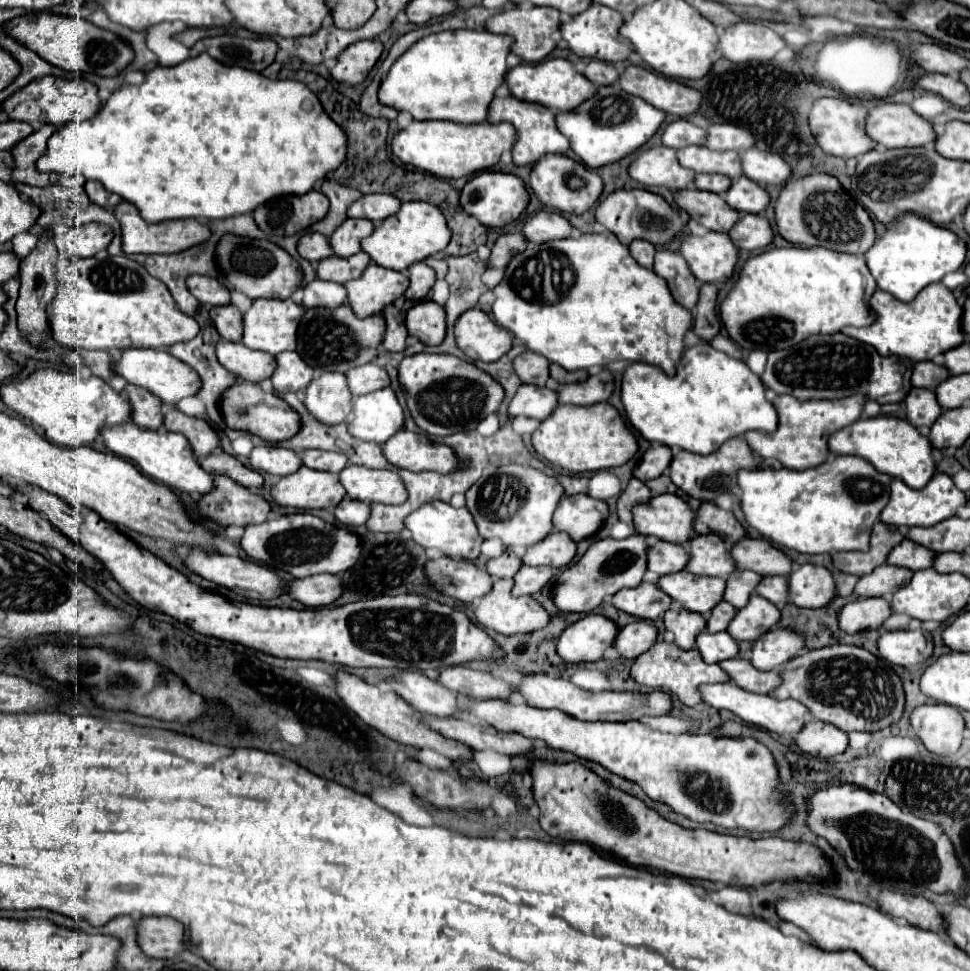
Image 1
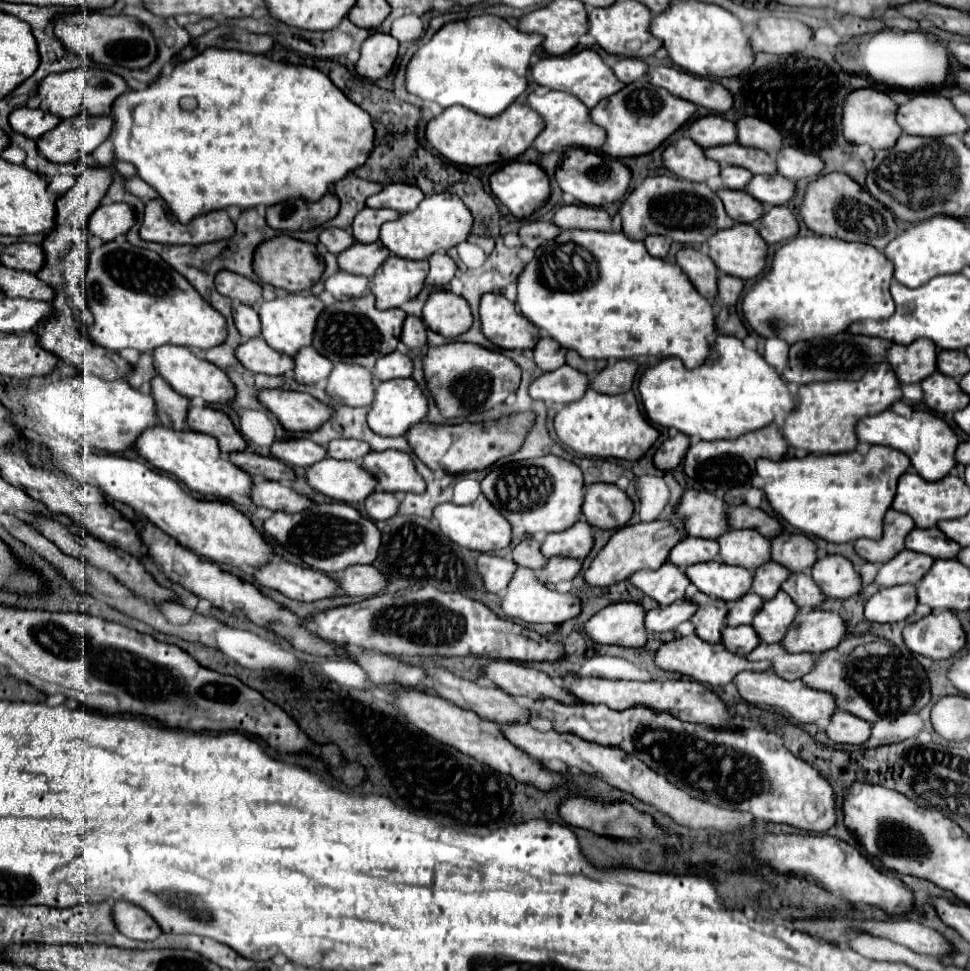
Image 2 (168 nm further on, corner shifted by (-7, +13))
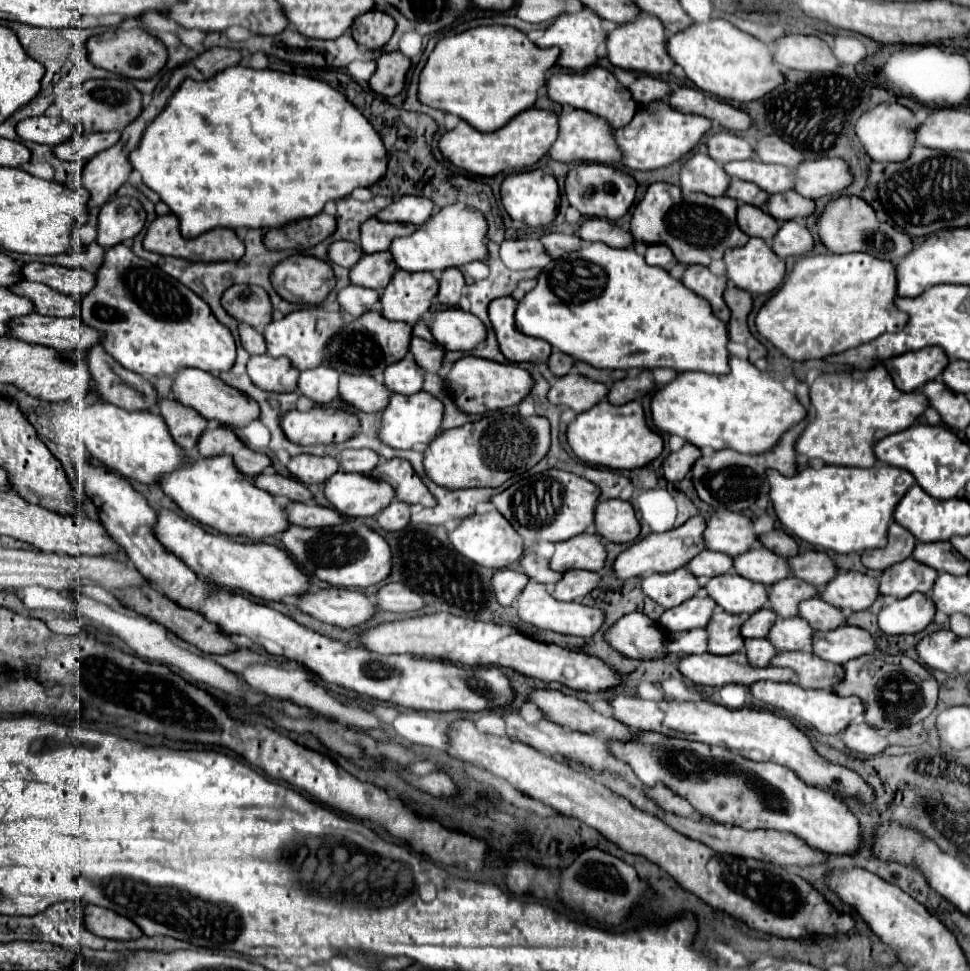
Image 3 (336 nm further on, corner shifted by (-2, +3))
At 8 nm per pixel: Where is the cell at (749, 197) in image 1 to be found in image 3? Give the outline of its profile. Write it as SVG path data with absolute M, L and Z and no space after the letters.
M790 190L790 192L782 192L782 194L774 194L768 198L766 202L766 210L778 220L778 222L786 222L786 220L804 220L810 214L814 214L814 200L808 200L804 196L800 196L798 192Z

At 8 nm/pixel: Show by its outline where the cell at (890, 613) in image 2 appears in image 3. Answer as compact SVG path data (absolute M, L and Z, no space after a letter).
M914 592L908 598L888 604L880 612L878 624L880 630L886 634L916 634L922 632L934 620L934 614L934 602L926 594Z

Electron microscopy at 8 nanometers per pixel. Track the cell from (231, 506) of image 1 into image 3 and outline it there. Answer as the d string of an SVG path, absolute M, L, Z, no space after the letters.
M288 502L286 514L292 524L304 526L304 528L324 528L324 526L336 526L348 522L340 512L334 508L318 506L318 504L302 504L302 502Z

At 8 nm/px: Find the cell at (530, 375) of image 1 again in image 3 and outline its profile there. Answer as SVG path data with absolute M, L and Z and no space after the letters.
M552 350L548 366L556 376L566 376L574 368L574 358L570 358L568 354L562 354L560 350Z

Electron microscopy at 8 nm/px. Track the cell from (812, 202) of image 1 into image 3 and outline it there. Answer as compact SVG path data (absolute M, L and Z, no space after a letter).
M840 196L832 200L818 220L818 234L830 252L866 252L880 260L898 262L912 250L912 238L888 222L880 222L870 204L856 196Z

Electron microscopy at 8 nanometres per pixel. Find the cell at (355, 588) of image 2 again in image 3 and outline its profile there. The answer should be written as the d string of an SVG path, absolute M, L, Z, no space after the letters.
M384 584L376 594L376 604L380 610L390 610L400 614L420 612L426 606L426 602L418 592L402 584Z

